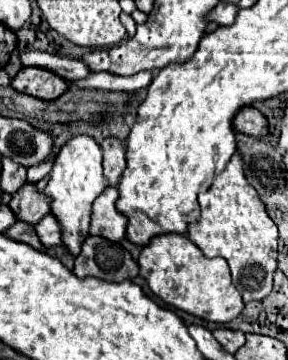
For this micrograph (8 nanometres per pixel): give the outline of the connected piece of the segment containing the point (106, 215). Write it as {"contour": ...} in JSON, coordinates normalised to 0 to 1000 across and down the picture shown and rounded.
{"contour":[[[368,522],[361,539],[326,556],[319,567],[319,617],[313,617],[313,650],[319,656],[361,656],[389,672],[417,672],[438,650],[438,606],[403,583],[410,533],[403,522]]]}

